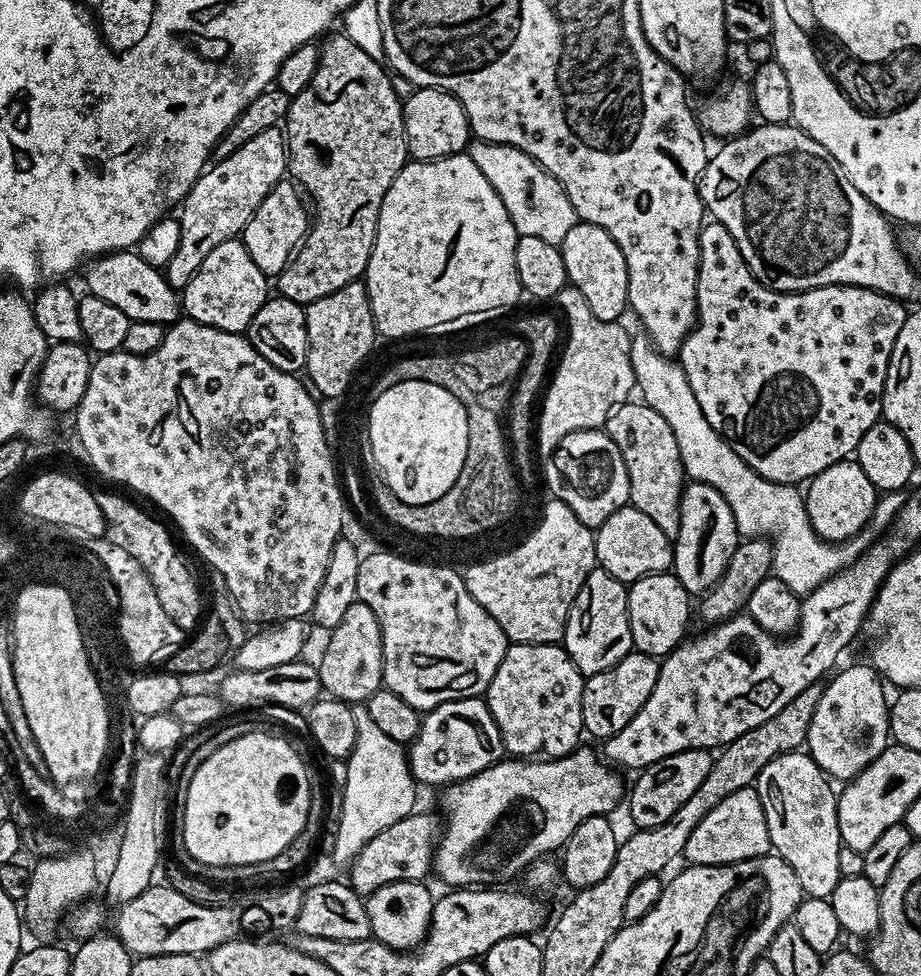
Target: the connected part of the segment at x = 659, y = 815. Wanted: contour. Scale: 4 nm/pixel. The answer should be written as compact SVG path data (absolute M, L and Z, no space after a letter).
M691 748L682 750L678 754L670 754L670 758L662 758L654 762L639 773L640 776L633 784L626 796L626 803L630 808L631 817L634 818L637 829L657 828L662 826L706 782L706 774L710 774L710 766L714 759L713 753L707 748Z

